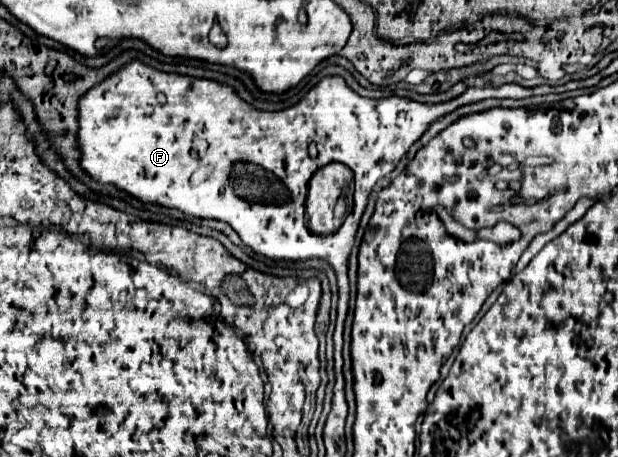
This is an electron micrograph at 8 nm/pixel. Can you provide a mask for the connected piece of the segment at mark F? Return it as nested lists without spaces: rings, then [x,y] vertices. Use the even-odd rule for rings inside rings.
[[[135,58],[129,64],[121,66],[117,72],[113,72],[111,76],[107,76],[105,80],[97,82],[79,98],[77,102],[77,112],[79,112],[77,140],[81,152],[79,166],[95,182],[103,186],[117,186],[145,204],[161,204],[165,208],[175,208],[189,216],[215,218],[227,222],[241,236],[243,244],[247,244],[257,254],[263,254],[267,258],[273,260],[321,258],[329,262],[339,282],[339,308],[337,308],[337,324],[335,324],[333,338],[341,338],[341,346],[343,346],[343,324],[349,310],[347,260],[351,254],[351,246],[355,240],[361,214],[367,206],[367,196],[375,186],[375,182],[393,170],[393,166],[401,160],[401,156],[409,150],[409,146],[429,128],[433,120],[463,104],[477,102],[483,98],[527,98],[535,94],[565,92],[571,88],[585,88],[585,86],[591,86],[591,78],[573,80],[563,86],[535,86],[535,88],[523,88],[519,84],[503,84],[497,88],[467,88],[461,96],[453,100],[439,102],[439,104],[421,104],[397,96],[385,100],[371,100],[371,98],[363,100],[363,96],[355,94],[341,76],[327,76],[317,86],[313,86],[295,106],[279,112],[265,112],[253,108],[227,84],[221,84],[217,80],[207,80],[207,78],[161,72]],[[157,92],[163,92],[167,96],[165,106],[157,106],[155,102]],[[233,160],[253,160],[255,164],[245,162],[245,168],[241,168],[237,166],[239,162],[233,164]],[[329,162],[343,162],[353,170],[357,178],[357,210],[353,210],[345,218],[343,226],[337,232],[327,236],[317,236],[303,222],[305,194],[307,194],[309,178],[315,174],[315,170],[319,170]],[[277,178],[285,186],[285,192],[277,192]],[[273,192],[275,192],[275,202],[249,202],[249,200],[273,200]]]

